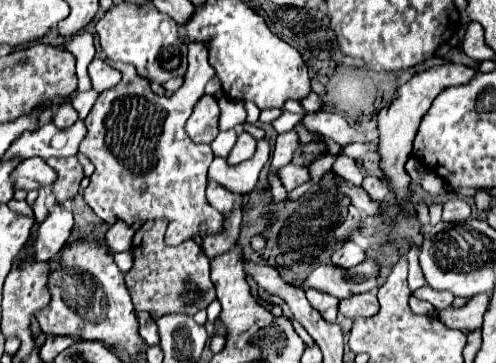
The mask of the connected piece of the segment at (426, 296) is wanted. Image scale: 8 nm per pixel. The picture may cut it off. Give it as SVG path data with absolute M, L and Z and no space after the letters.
M422 286L422 288L414 290L414 296L416 296L418 300L430 302L436 310L448 308L448 306L452 304L452 300L454 300L454 296L450 296L450 292L438 292L438 290L430 288L430 286Z

